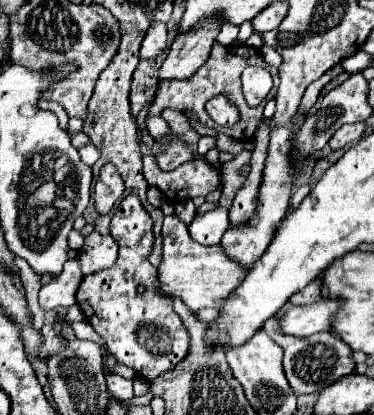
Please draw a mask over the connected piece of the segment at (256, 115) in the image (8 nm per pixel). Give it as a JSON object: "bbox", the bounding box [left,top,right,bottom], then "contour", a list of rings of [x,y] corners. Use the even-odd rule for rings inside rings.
{"bbox":[149,44,278,142],"contour":[[[214,44],[212,54],[210,54],[210,60],[208,60],[190,80],[184,80],[184,82],[174,80],[174,84],[160,84],[160,88],[157,88],[156,91],[156,98],[149,107],[150,116],[161,115],[161,112],[166,108],[173,108],[180,112],[186,110],[194,112],[194,114],[198,116],[198,120],[202,120],[206,126],[212,126],[212,128],[216,128],[216,130],[222,130],[222,132],[228,134],[230,138],[236,138],[236,140],[244,142],[246,136],[248,136],[248,140],[250,140],[250,138],[254,136],[260,120],[262,120],[264,104],[260,104],[260,106],[256,106],[256,108],[250,108],[250,106],[246,104],[244,96],[242,96],[240,74],[242,74],[242,70],[244,70],[246,66],[262,66],[262,68],[268,68],[268,72],[274,76],[274,88],[272,88],[272,92],[270,92],[270,96],[274,96],[274,94],[276,94],[276,88],[278,88],[278,70],[264,62],[260,50],[250,48],[250,46],[242,46],[242,44],[228,46],[228,48],[224,48],[224,46],[220,46],[220,44]],[[216,94],[226,94],[226,96],[242,110],[242,116],[244,116],[246,120],[242,118],[242,120],[240,120],[236,126],[232,126],[232,128],[224,128],[224,126],[214,124],[212,118],[210,118],[208,112],[206,112],[204,104],[206,104],[212,96],[216,96]],[[246,130],[248,130],[248,134],[246,134]]]}

